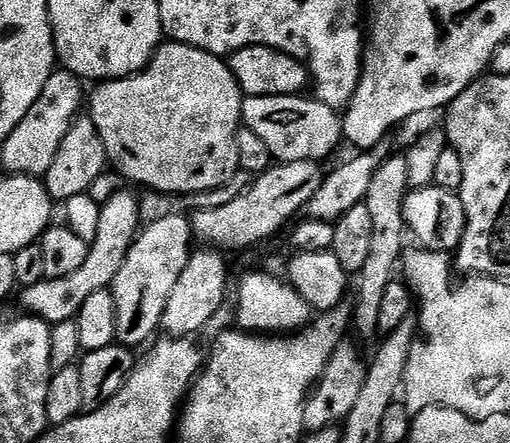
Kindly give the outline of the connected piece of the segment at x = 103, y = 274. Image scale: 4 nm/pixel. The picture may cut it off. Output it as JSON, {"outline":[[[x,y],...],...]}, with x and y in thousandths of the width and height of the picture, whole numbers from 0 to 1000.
{"outline":[[[235,429],[218,440],[196,474],[196,499],[190,512],[190,533],[175,551],[167,600],[143,609],[143,619],[122,623],[110,632],[82,632],[73,637],[73,646],[57,646],[43,652],[45,686],[55,707],[63,713],[78,713],[102,736],[114,736],[129,727],[145,725],[155,711],[159,691],[180,664],[190,664],[190,655],[200,650],[216,652],[229,628],[229,609],[245,591],[253,573],[257,551],[276,521],[276,451],[257,433]]]}

